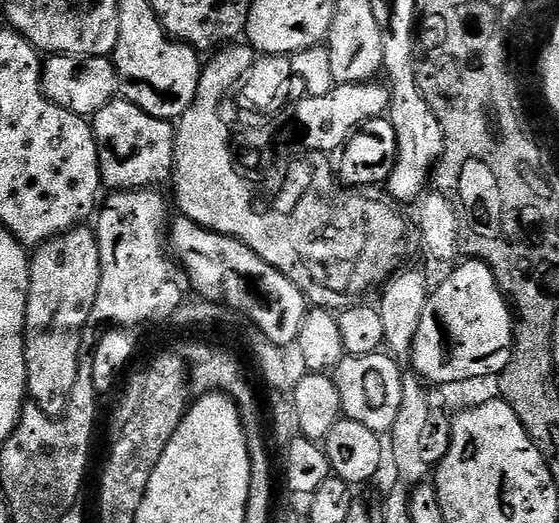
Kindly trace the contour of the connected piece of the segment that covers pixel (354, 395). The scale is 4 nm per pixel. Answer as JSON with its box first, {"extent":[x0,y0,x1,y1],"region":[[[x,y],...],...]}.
{"extent":[333,351,403,433],"region":[[[382,351],[364,356],[344,355],[333,369],[333,379],[343,407],[342,415],[348,420],[369,426],[369,430],[374,432],[390,433],[401,408],[402,376],[403,372],[394,359]]]}

